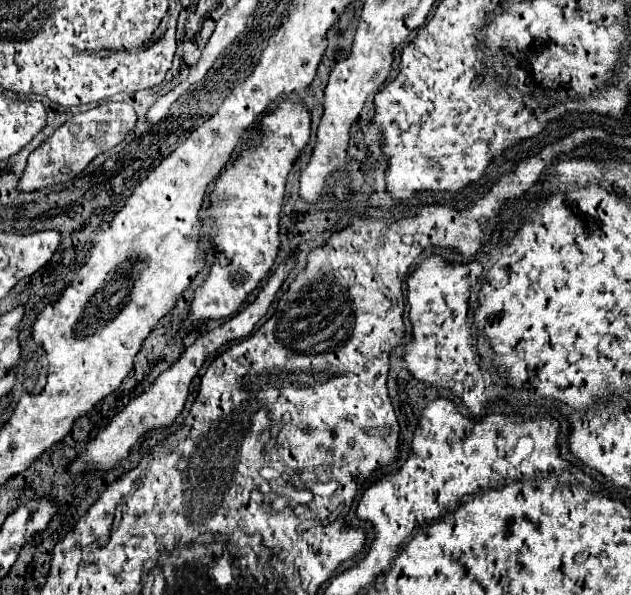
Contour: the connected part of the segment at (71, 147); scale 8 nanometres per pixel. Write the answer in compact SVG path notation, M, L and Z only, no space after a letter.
M120 101L102 103L98 107L92 107L84 113L70 117L68 123L64 123L64 127L56 129L56 133L28 157L24 175L18 181L18 191L32 193L32 191L40 191L50 185L74 179L78 173L84 171L84 167L94 157L122 143L124 137L134 129L134 123L136 123L134 109L128 103L120 103Z

